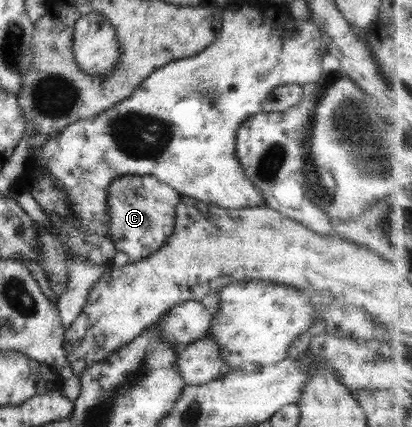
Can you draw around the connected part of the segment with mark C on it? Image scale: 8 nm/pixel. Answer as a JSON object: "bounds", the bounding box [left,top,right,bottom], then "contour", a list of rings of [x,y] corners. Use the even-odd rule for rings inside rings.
{"bounds":[105,175,180,261],"contour":[[[120,175],[105,190],[107,227],[115,249],[124,252],[129,261],[146,259],[170,236],[174,226],[175,204],[180,195],[153,176]]]}

